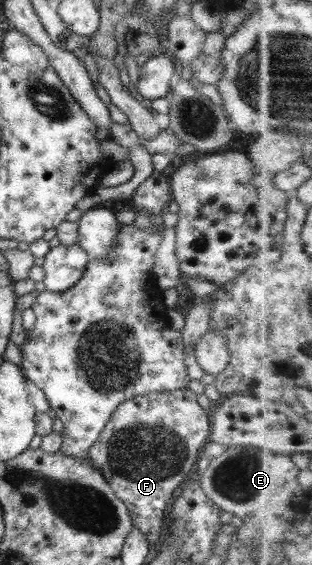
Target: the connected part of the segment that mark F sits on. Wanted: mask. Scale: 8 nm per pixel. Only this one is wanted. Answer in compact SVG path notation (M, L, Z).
M187 387L162 393L146 392L116 406L93 447L88 449L89 463L102 475L110 490L126 507L132 527L138 528L138 532L144 535L148 549L158 543L160 533L166 525L164 518L170 502L192 472L196 459L202 455L209 429L208 412L202 410L196 402L196 394Z

